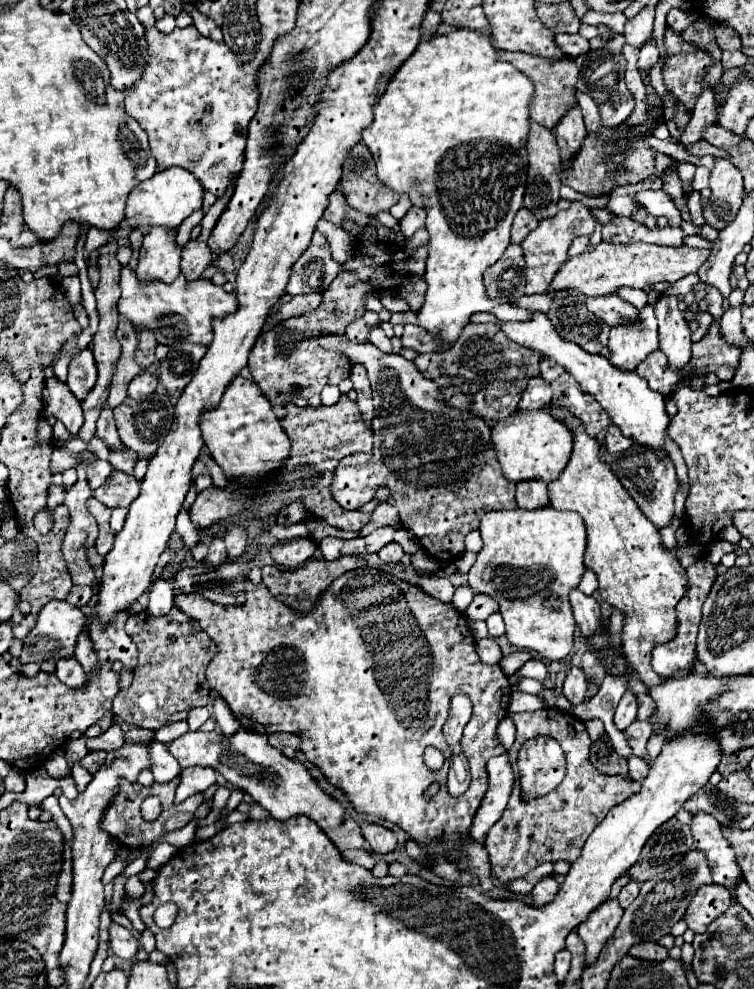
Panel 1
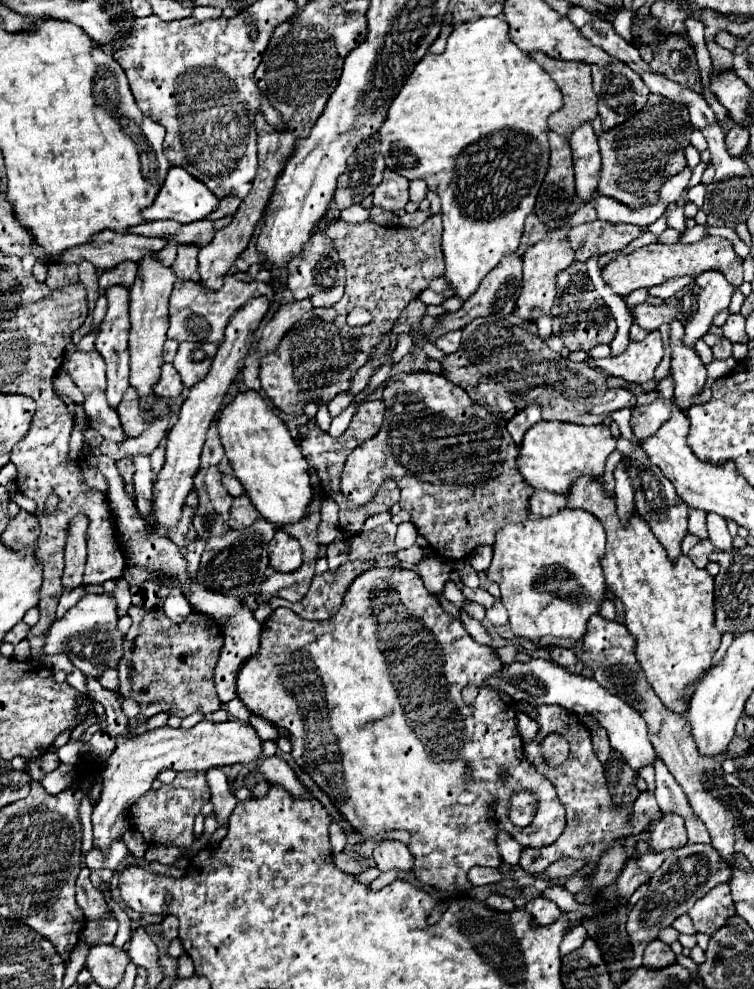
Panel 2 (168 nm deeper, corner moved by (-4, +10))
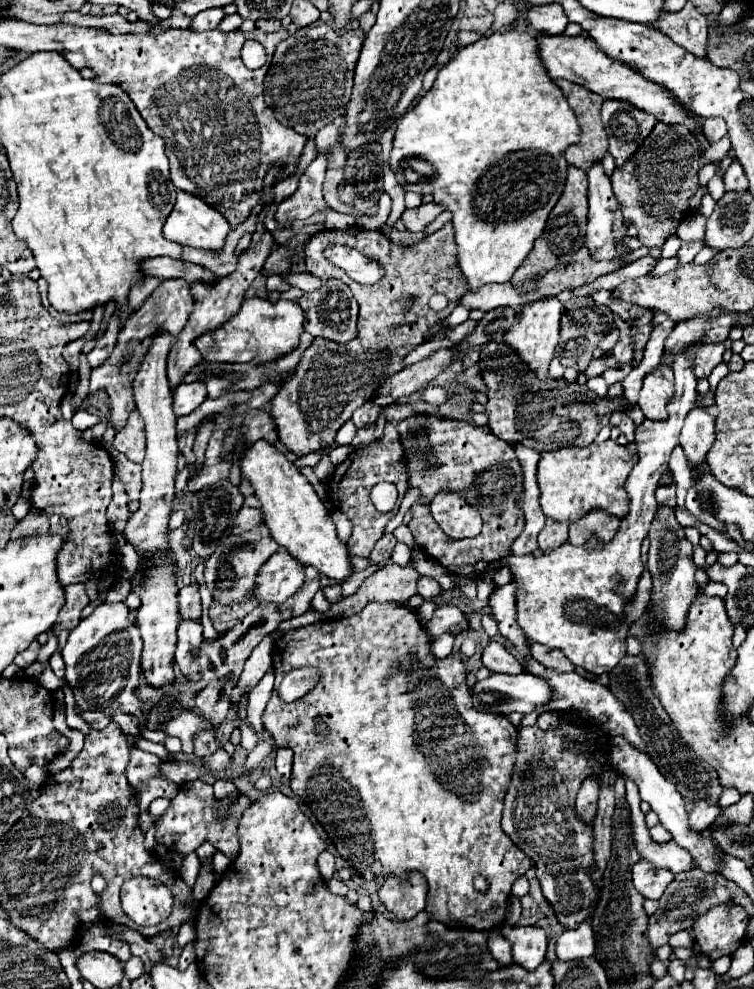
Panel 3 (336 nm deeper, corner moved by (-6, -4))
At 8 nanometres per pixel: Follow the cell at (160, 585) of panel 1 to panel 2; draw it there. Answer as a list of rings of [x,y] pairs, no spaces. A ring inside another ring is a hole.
[[[174,588],[174,590],[170,590],[168,598],[164,600],[164,614],[172,620],[172,624],[180,624],[186,620],[188,614],[192,614],[192,606],[182,596],[182,592],[176,592],[176,588]]]

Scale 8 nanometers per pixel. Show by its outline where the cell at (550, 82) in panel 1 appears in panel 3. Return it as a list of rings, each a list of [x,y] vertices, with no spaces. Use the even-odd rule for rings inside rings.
[[[556,78],[554,82],[566,96],[582,130],[580,142],[566,148],[566,160],[572,166],[588,170],[592,162],[602,160],[604,152],[608,150],[606,132],[600,120],[600,106],[604,98],[586,90],[584,86],[574,86],[572,82],[566,82],[562,78]]]

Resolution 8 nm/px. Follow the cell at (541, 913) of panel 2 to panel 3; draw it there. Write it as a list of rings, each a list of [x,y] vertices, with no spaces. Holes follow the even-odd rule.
[[[504,926],[502,934],[512,944],[512,958],[526,970],[536,970],[548,950],[548,936],[540,926]]]

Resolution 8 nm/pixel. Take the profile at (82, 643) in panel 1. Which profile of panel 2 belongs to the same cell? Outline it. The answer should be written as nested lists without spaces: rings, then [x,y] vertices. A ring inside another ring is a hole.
[[[108,668],[108,670],[102,674],[100,684],[102,684],[106,690],[110,690],[110,692],[118,692],[118,676],[116,676],[116,670],[110,670],[110,668]]]

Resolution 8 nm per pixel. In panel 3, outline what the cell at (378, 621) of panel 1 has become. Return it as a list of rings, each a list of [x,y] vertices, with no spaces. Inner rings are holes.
[[[368,602],[366,608],[346,620],[340,620],[338,626],[336,624],[328,624],[318,628],[318,634],[312,636],[312,626],[306,628],[294,628],[288,630],[284,636],[280,636],[274,642],[272,648],[272,670],[276,674],[276,684],[272,690],[272,698],[266,704],[266,710],[262,714],[262,722],[264,728],[268,730],[268,734],[274,738],[278,748],[290,748],[294,752],[294,774],[290,780],[290,788],[302,798],[306,800],[306,804],[312,808],[312,812],[316,814],[318,822],[324,826],[324,830],[328,832],[328,836],[334,840],[334,846],[338,848],[338,852],[342,854],[342,858],[356,868],[358,874],[362,874],[366,880],[382,874],[398,874],[402,876],[408,870],[420,870],[426,880],[428,880],[428,896],[426,896],[426,910],[432,914],[434,920],[446,922],[450,926],[470,926],[476,930],[494,930],[498,928],[506,914],[506,900],[510,896],[510,888],[512,882],[524,874],[526,870],[530,870],[534,864],[530,858],[526,858],[526,854],[522,854],[522,850],[518,850],[518,846],[514,846],[514,842],[510,842],[510,838],[506,838],[506,834],[500,828],[500,818],[502,818],[502,808],[504,808],[504,796],[506,796],[506,786],[510,784],[510,774],[514,770],[514,758],[518,758],[518,728],[508,720],[508,716],[504,714],[486,714],[486,712],[478,712],[472,706],[472,696],[470,696],[470,686],[466,684],[466,662],[456,656],[450,654],[446,658],[436,658],[432,654],[432,636],[428,632],[428,628],[422,624],[420,614],[416,610],[412,610],[410,606],[404,606],[400,602]],[[296,668],[316,668],[320,672],[320,680],[316,682],[316,686],[304,694],[302,698],[286,704],[280,700],[278,696],[278,686],[282,682],[282,678]],[[478,750],[482,762],[478,762],[478,766],[482,766],[482,792],[470,792],[468,786],[474,782],[474,760],[478,760]],[[476,876],[484,876],[490,882],[490,892],[478,892],[474,888],[474,878]]]

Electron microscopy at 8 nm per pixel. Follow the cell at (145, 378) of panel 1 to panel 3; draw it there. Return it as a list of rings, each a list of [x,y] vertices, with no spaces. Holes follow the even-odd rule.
[[[182,382],[178,390],[172,390],[172,398],[174,398],[174,414],[184,416],[196,410],[206,400],[206,388],[202,382],[192,382],[192,384]]]

